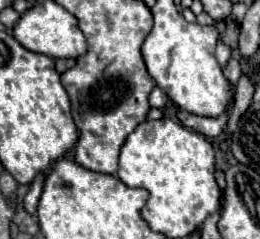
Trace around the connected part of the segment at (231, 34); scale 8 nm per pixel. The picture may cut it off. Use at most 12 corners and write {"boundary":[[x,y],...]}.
{"boundary":[[218,22],[220,38],[230,46],[236,48],[238,44],[238,28],[228,24],[224,28]]}

